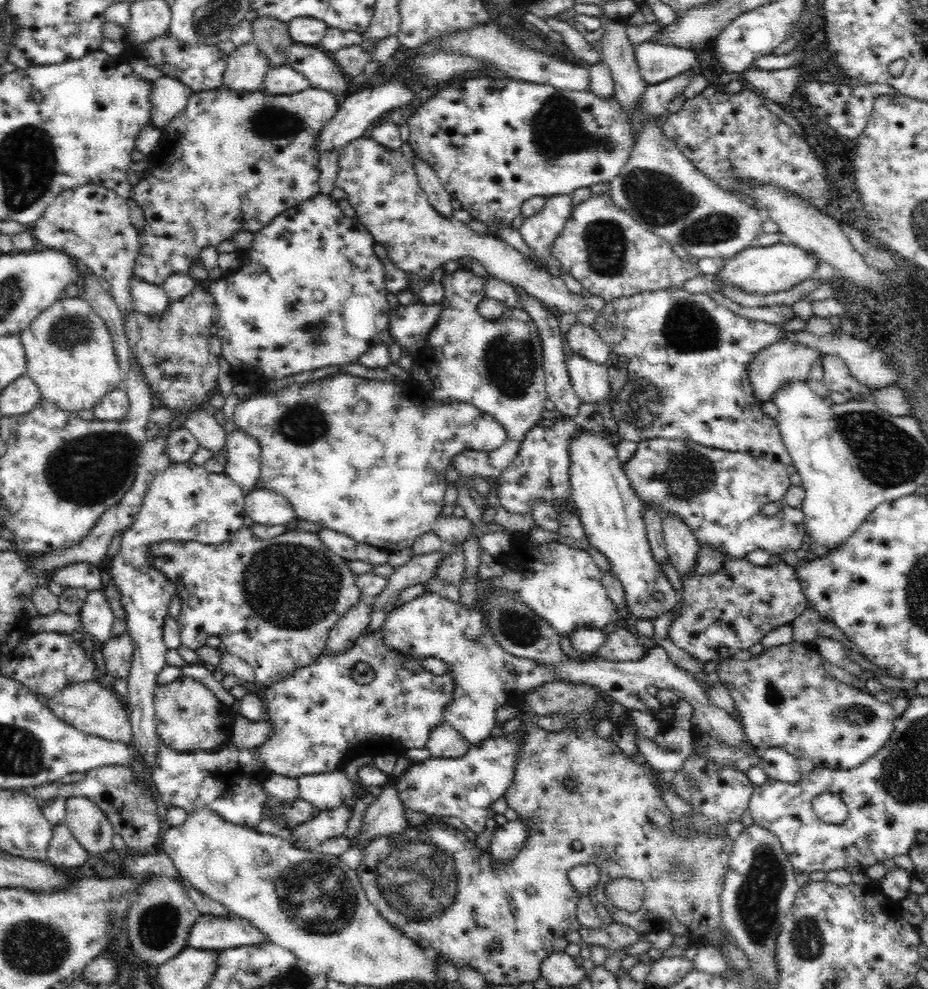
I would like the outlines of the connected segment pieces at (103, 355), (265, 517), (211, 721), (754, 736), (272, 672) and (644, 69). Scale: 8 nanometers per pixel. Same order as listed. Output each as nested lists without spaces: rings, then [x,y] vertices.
[[[64,296],[46,308],[19,334],[25,359],[26,373],[34,380],[41,395],[47,401],[56,403],[56,406],[77,414],[79,410],[91,408],[110,390],[121,388],[123,383],[117,373],[117,362],[112,348],[112,341],[103,320],[95,313],[86,299]]]
[[[259,485],[246,493],[244,506],[245,516],[260,526],[282,526],[295,518],[286,498]]]
[[[182,675],[172,682],[158,684],[154,706],[157,736],[166,748],[180,754],[213,753],[231,742],[235,717],[231,707],[221,703],[209,688],[191,677]]]
[[[790,641],[764,648],[749,660],[729,658],[721,663],[718,667],[719,682],[731,691],[740,711],[744,733],[749,737],[750,744],[760,750],[778,747],[797,759],[801,756],[809,758],[818,768],[852,770],[876,754],[892,735],[896,717],[887,703],[887,697],[874,698],[866,691],[842,683],[826,672],[824,662],[805,643]]]
[[[244,526],[218,544],[158,541],[148,544],[145,551],[147,565],[161,572],[182,598],[182,610],[177,618],[181,645],[196,651],[207,645],[210,636],[220,637],[222,644],[218,650],[236,654],[246,662],[263,688],[316,663],[326,648],[330,630],[361,602],[361,591],[353,572],[346,568],[346,560],[330,550],[316,533],[300,529],[286,530],[270,540],[256,540]]]
[[[647,41],[633,47],[638,68],[647,85],[670,80],[681,72],[690,71],[697,64],[697,52],[690,49],[662,46]]]

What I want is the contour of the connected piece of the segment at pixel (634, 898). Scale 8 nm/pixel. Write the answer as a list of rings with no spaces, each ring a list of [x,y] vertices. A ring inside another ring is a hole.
[[[630,877],[615,878],[605,884],[604,895],[616,908],[634,914],[644,902],[644,883]]]

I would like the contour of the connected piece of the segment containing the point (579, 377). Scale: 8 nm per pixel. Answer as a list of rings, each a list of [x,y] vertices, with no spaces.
[[[572,352],[566,359],[571,386],[582,402],[602,402],[611,387],[606,365],[596,364],[584,356]]]

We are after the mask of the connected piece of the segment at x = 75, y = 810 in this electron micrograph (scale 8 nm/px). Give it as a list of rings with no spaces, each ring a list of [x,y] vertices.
[[[82,797],[67,798],[66,818],[73,838],[89,855],[112,849],[112,825],[93,802]]]

